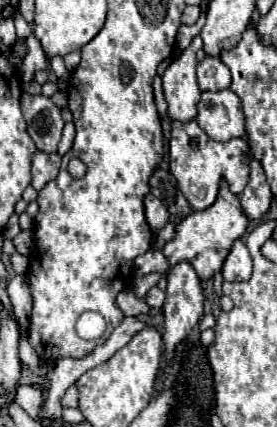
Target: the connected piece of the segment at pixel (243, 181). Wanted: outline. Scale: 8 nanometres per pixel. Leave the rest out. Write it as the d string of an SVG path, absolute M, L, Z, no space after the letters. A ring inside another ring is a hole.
M195 121L173 123L169 141L169 161L171 161L171 173L177 179L179 189L183 191L183 195L187 197L189 205L195 211L203 211L215 203L221 179L229 183L235 195L241 195L245 185L249 183L251 157L247 141L245 139L231 139L225 143L213 141Z

